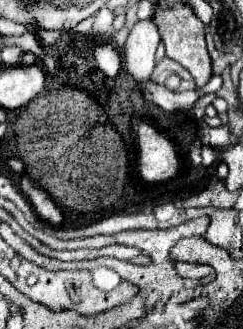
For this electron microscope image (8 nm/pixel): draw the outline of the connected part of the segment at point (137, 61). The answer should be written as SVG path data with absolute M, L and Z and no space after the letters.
M153 19L139 21L131 29L123 47L123 65L137 83L147 81L155 67L155 53L161 37Z

